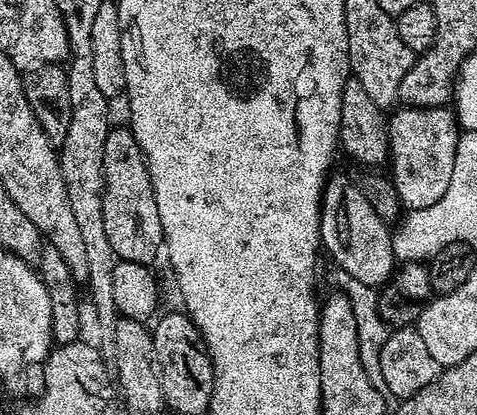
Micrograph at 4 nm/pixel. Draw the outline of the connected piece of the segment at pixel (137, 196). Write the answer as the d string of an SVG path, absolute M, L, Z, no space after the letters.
M110 129L107 144L103 144L103 168L103 229L107 232L107 241L120 261L153 264L157 253L162 253L165 233L155 204L149 169L132 130Z

